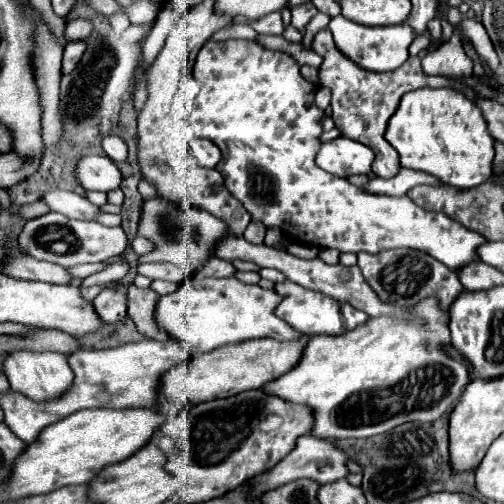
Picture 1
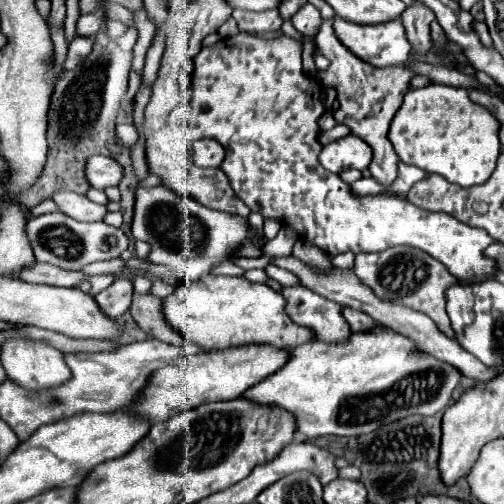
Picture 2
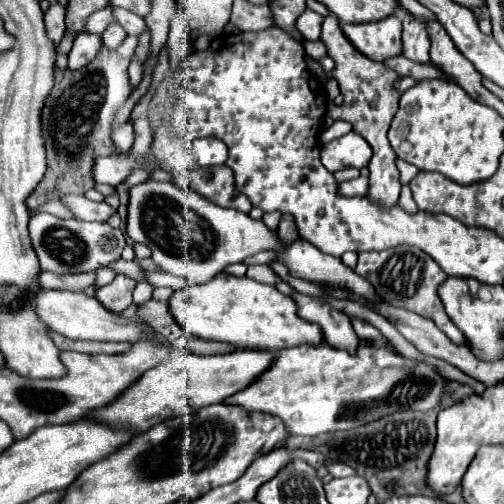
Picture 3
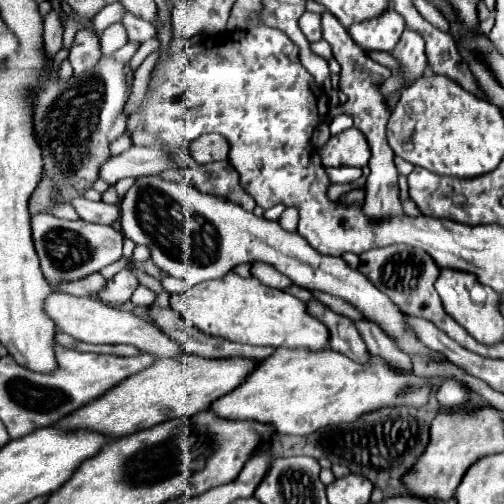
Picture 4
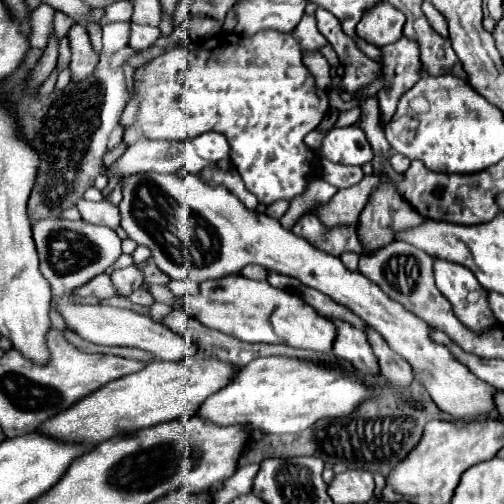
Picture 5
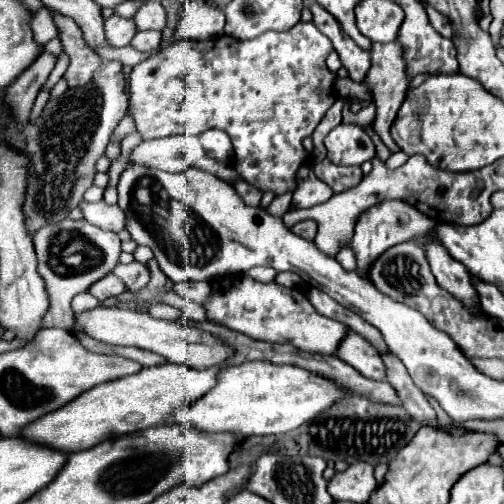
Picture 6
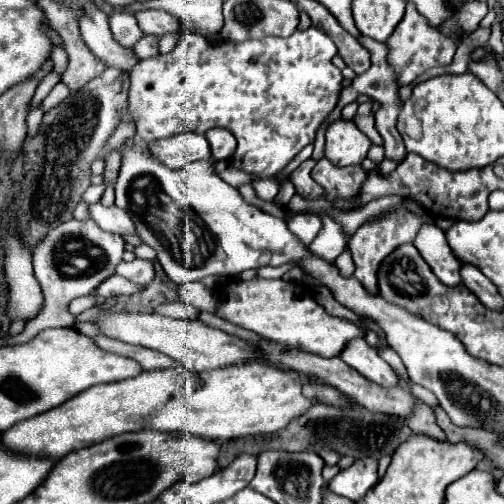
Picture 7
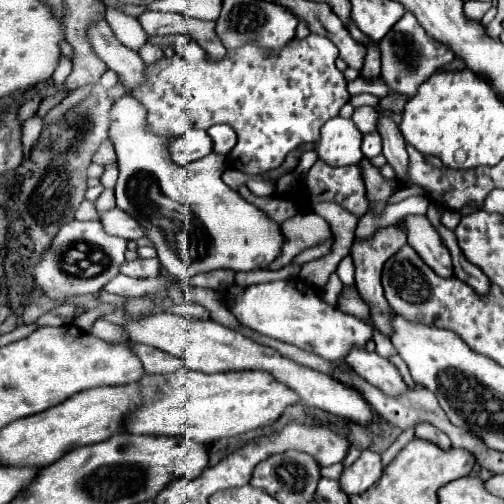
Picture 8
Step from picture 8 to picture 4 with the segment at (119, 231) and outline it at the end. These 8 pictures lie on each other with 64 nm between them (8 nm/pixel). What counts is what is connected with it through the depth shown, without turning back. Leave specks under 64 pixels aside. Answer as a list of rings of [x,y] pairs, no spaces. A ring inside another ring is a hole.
[[[84,196],[74,198],[70,202],[74,206],[74,210],[78,212],[78,216],[86,222],[96,222],[96,224],[112,224],[114,220],[118,220],[118,206],[106,204],[106,202],[92,202],[86,200]]]

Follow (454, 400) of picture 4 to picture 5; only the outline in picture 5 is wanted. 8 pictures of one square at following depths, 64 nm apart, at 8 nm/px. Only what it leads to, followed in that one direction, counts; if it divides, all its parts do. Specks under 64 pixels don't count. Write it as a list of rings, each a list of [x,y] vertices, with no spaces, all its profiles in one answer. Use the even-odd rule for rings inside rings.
[[[148,172],[148,174],[128,176],[124,180],[126,180],[124,198],[120,202],[122,228],[126,230],[128,238],[132,238],[136,244],[148,246],[152,250],[152,258],[154,258],[156,266],[170,278],[174,278],[174,280],[188,278],[188,280],[200,284],[204,280],[218,280],[218,278],[236,274],[246,264],[260,264],[260,266],[276,270],[280,274],[298,278],[304,286],[320,290],[322,294],[330,296],[334,302],[350,308],[356,316],[360,316],[374,330],[378,330],[384,336],[384,340],[388,342],[388,346],[412,364],[414,378],[428,390],[428,394],[432,396],[432,400],[436,402],[436,406],[442,412],[448,412],[452,418],[458,418],[458,420],[470,420],[470,418],[488,416],[494,410],[494,400],[492,400],[492,394],[496,392],[494,386],[482,382],[472,372],[468,372],[468,368],[464,364],[460,364],[450,354],[448,348],[434,344],[428,338],[430,326],[424,320],[420,320],[418,316],[408,312],[396,300],[388,298],[376,284],[372,284],[372,280],[362,276],[358,270],[356,272],[348,270],[340,258],[326,254],[318,248],[312,248],[312,244],[308,244],[308,240],[296,236],[290,230],[284,230],[278,220],[274,220],[266,214],[258,214],[256,210],[248,210],[226,188],[208,186],[200,176],[176,176],[176,174]]]

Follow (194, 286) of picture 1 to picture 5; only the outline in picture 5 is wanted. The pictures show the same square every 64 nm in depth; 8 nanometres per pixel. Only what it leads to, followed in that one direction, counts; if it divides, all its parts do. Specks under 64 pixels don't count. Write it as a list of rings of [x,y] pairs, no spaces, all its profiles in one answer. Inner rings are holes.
[[[240,274],[206,280],[200,284],[198,294],[178,298],[178,302],[200,324],[250,344],[290,344],[292,348],[330,352],[336,338],[334,324],[308,306],[296,292],[274,288],[266,280],[248,280]]]

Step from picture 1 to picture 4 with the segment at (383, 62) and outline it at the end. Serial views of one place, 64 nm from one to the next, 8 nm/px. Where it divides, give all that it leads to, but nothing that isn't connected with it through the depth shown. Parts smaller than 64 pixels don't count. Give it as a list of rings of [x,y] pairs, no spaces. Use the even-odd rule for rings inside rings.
[[[388,8],[388,12],[380,14],[376,20],[364,20],[354,28],[348,28],[348,34],[364,52],[392,52],[404,32],[404,26],[404,18],[396,14],[394,8]]]

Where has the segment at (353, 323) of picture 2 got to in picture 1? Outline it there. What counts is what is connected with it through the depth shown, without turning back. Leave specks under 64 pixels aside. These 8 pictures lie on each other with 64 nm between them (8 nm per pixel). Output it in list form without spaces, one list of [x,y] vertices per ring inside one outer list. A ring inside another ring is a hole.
[[[342,304],[340,310],[342,310],[342,318],[344,318],[344,326],[346,326],[346,330],[352,330],[352,328],[356,328],[358,324],[362,324],[362,322],[368,320],[368,316],[366,316],[364,312],[352,308],[350,304]]]

